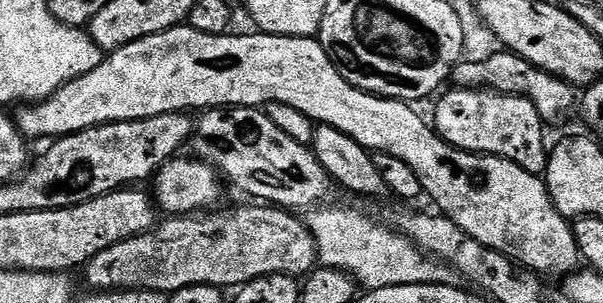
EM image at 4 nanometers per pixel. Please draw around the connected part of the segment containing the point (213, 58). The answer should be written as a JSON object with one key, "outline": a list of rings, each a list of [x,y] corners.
{"outline":[[[189,24],[173,26],[152,36],[144,36],[132,44],[111,50],[92,72],[61,86],[51,97],[42,102],[26,104],[16,114],[18,133],[23,139],[50,138],[57,140],[67,134],[75,134],[93,126],[103,126],[109,122],[131,122],[152,116],[181,114],[183,112],[205,112],[219,108],[265,108],[269,102],[289,104],[304,112],[318,126],[331,126],[344,136],[352,136],[356,144],[365,150],[396,156],[404,160],[420,180],[425,197],[435,202],[442,217],[452,220],[472,240],[480,240],[488,248],[508,256],[511,262],[533,270],[539,276],[562,274],[569,276],[579,269],[580,255],[574,239],[571,223],[552,204],[546,191],[545,181],[539,175],[524,172],[512,160],[497,158],[491,154],[473,154],[458,150],[448,144],[417,114],[415,107],[408,102],[398,102],[394,98],[380,98],[367,90],[356,88],[338,71],[338,66],[324,52],[317,37],[298,38],[296,35],[265,34],[221,34],[208,36],[196,32]]]}

